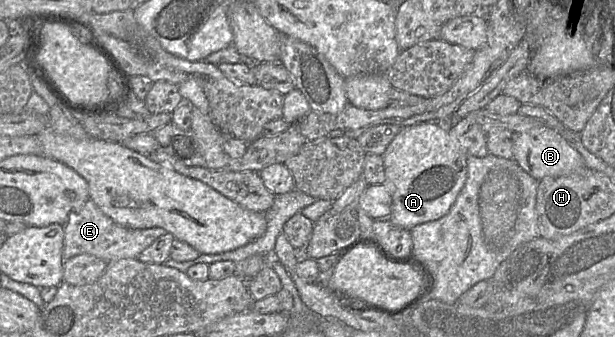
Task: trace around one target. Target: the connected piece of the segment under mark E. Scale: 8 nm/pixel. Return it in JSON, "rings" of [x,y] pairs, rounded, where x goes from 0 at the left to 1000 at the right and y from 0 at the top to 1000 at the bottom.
{"rings":[[[145,588],[127,629],[114,635],[104,668],[104,777],[130,754],[148,754],[174,780],[195,769],[223,766],[234,739],[270,688],[268,680],[259,674],[239,680],[200,674],[172,641]]]}

